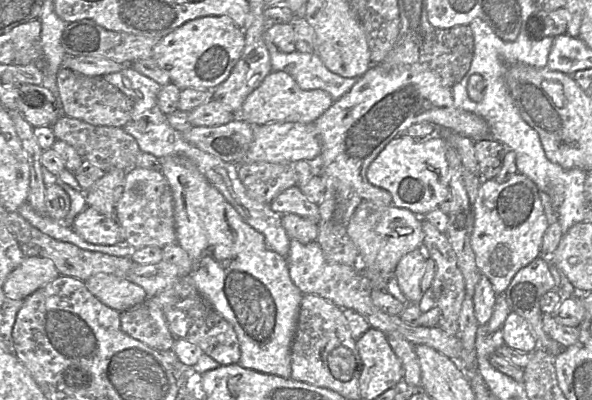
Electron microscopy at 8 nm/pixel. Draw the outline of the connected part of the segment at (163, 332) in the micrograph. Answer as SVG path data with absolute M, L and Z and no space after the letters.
M154 297L121 313L121 329L130 337L158 351L172 351L176 338L169 331L164 313Z

